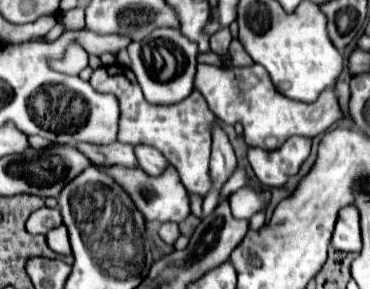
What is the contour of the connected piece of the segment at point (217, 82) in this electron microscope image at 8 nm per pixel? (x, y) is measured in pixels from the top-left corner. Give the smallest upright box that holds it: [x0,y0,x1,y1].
[195,63,343,149]

